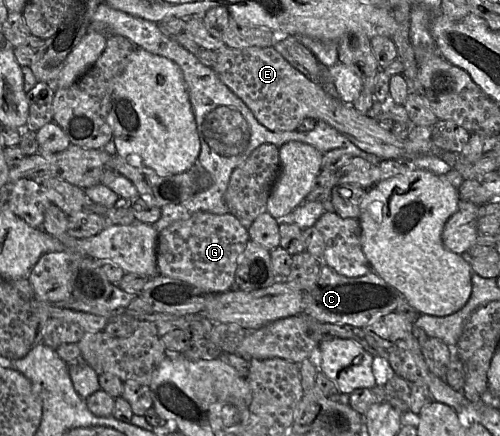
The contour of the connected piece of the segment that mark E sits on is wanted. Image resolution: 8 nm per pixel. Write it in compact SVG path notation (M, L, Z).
M225 45L215 52L217 59L212 69L218 78L245 103L255 119L272 132L296 130L304 119L312 118L335 128L356 147L380 161L413 160L423 155L410 151L404 140L396 138L372 117L360 114L352 105L325 92L317 81L312 81L292 67L273 47L234 49Z

